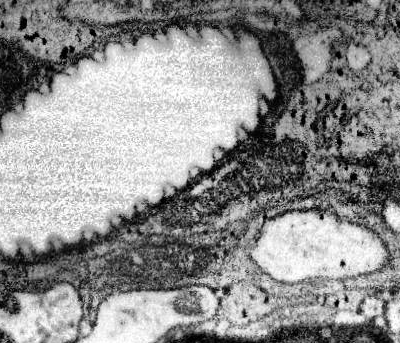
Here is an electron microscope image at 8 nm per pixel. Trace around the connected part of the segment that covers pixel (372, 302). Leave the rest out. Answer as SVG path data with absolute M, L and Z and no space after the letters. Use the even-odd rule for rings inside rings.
M368 295L368 297L362 301L360 311L362 311L368 319L374 319L374 317L378 317L378 315L384 313L384 301L378 299L376 295Z

